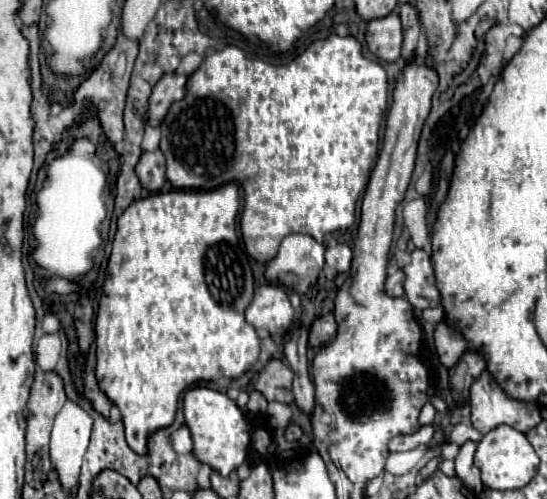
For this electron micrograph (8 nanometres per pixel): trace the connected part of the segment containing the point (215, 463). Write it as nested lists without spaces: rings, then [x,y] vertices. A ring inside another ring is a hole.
[[[191,388],[183,396],[183,412],[185,424],[191,430],[191,438],[195,444],[193,454],[201,464],[211,466],[213,470],[227,478],[233,470],[237,470],[245,462],[249,448],[247,420],[227,394],[221,394],[211,388]]]

